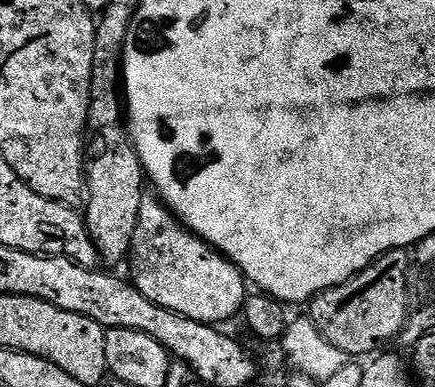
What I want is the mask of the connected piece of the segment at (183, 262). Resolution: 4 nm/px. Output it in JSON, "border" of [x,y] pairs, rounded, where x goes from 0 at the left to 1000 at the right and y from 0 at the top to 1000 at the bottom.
{"border":[[[359,501],[326,504],[310,574],[310,615],[301,625],[301,646],[292,664],[294,682],[301,731],[320,749],[320,760],[329,760],[329,770],[347,770],[356,791],[375,791],[375,801],[421,811],[421,822],[439,822],[460,837],[517,842],[543,806],[547,814],[561,798],[568,726],[549,687],[533,682],[517,659],[494,649],[474,620],[462,620],[434,597]]]}

